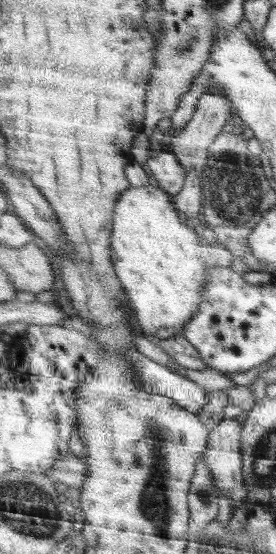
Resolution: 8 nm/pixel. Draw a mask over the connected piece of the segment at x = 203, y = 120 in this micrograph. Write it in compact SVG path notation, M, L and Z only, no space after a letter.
M215 92L203 96L194 119L185 130L181 130L176 134L168 147L170 151L175 152L175 155L178 155L187 172L194 169L201 174L204 173L210 147L217 140L217 137L224 133L223 127L227 123L231 123L234 113L234 105L229 98L225 98L221 94L215 94Z

